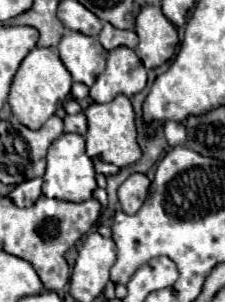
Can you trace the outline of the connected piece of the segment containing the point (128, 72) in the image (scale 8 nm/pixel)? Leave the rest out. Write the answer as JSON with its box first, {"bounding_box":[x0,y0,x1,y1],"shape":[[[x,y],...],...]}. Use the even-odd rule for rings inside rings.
{"bounding_box":[91,47,147,103],"shape":[[[117,47],[107,57],[105,71],[91,85],[91,99],[95,103],[109,103],[119,93],[131,97],[143,91],[147,83],[147,71],[129,47]]]}

